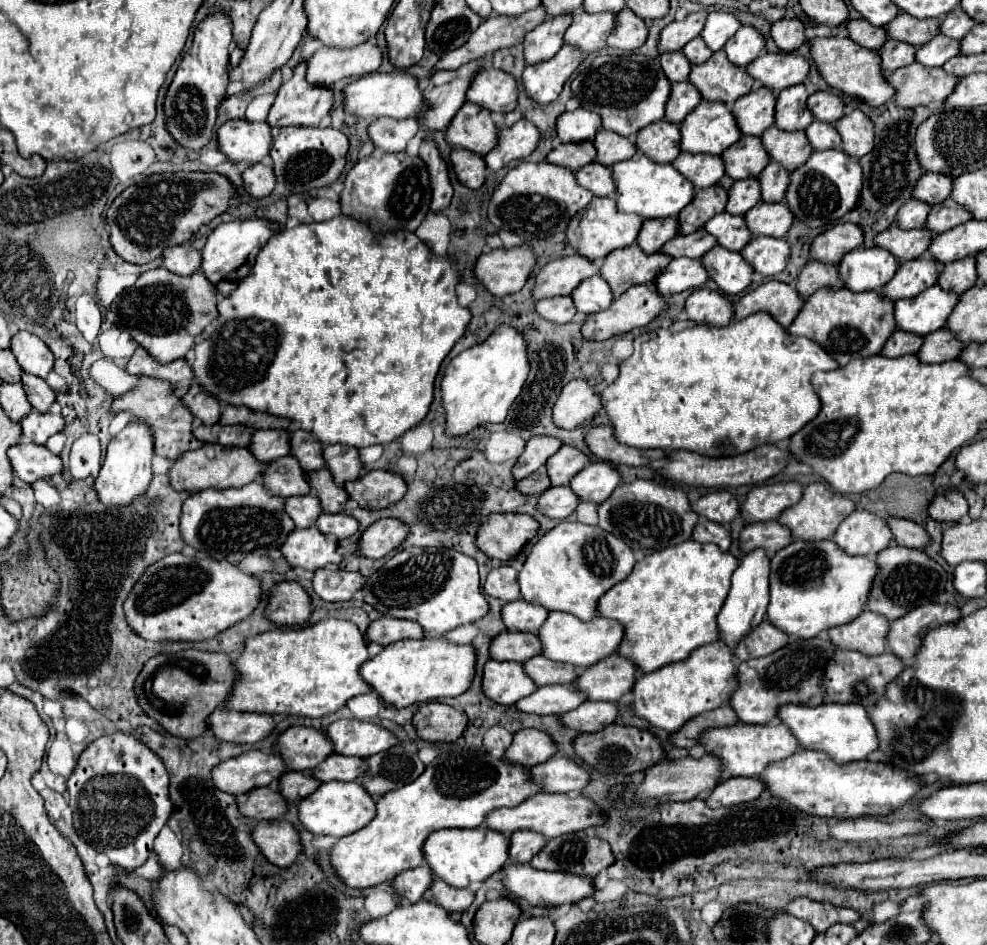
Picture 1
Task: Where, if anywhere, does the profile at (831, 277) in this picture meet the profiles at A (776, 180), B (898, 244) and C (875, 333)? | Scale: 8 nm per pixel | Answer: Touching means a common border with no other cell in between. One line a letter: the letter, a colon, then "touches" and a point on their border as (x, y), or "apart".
A: apart
B: apart
C: touches (823, 288)

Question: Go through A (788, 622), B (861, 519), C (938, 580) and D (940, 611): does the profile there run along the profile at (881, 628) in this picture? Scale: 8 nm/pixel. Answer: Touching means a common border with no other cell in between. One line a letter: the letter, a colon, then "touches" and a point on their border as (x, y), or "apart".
A: touches (845, 623)
B: apart
C: touches (877, 613)
D: touches (885, 637)

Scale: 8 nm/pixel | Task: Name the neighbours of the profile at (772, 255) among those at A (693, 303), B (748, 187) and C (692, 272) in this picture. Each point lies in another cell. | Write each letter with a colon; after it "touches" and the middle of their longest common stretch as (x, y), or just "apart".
A: apart
B: apart
C: apart

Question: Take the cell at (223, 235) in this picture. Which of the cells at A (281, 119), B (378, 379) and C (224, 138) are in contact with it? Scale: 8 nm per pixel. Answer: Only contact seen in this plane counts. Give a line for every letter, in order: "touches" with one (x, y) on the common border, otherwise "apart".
A: apart
B: touches (255, 257)
C: apart

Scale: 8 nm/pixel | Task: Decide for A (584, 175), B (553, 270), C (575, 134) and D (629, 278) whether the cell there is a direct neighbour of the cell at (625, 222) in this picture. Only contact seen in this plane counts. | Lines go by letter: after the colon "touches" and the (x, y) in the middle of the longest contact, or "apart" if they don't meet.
A: touches (603, 197)
B: touches (582, 256)
C: apart
D: touches (619, 248)

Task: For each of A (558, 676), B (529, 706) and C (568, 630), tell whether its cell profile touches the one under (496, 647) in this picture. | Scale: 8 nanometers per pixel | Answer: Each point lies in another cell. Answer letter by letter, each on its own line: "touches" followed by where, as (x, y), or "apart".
A: touches (531, 657)
B: apart
C: touches (540, 643)

